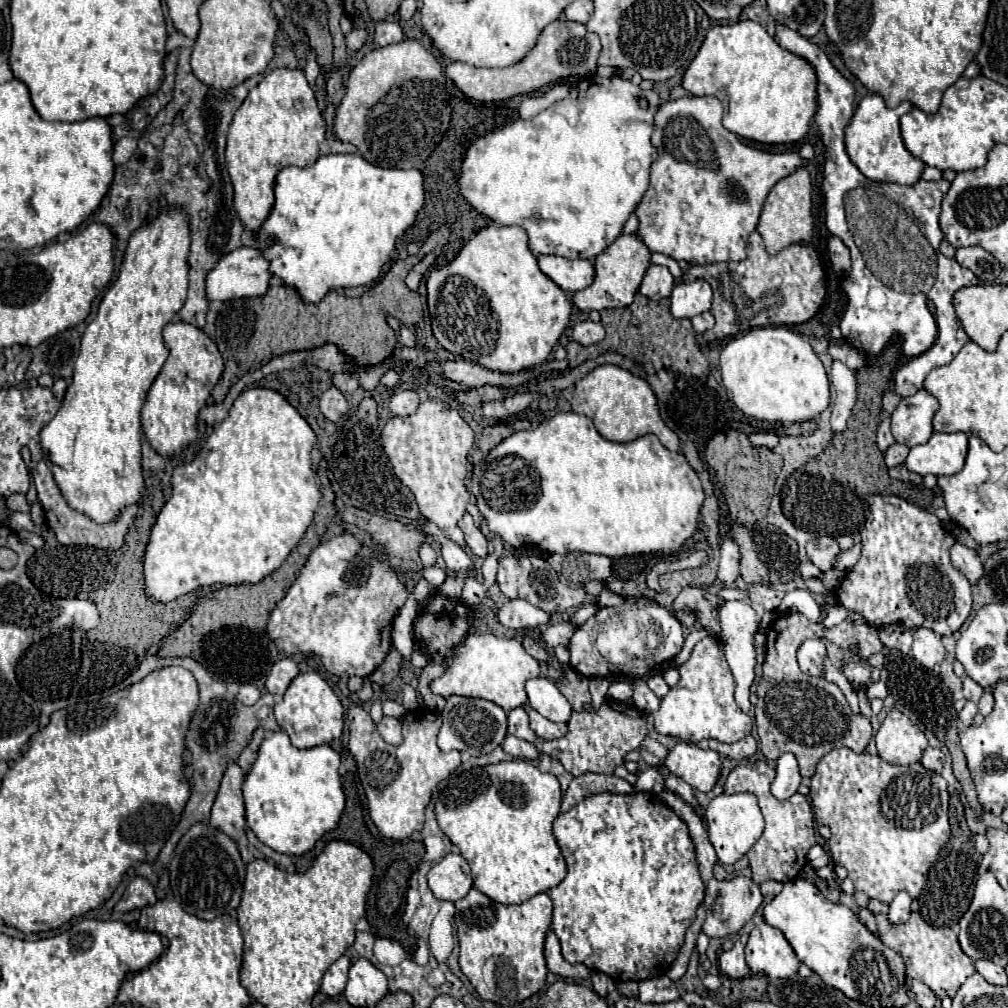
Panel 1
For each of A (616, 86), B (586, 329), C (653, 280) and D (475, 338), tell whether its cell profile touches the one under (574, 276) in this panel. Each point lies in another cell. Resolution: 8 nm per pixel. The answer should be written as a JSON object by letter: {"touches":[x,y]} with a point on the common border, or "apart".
{"A":{"touches":[565,256]},"B":"apart","C":"apart","D":{"touches":[550,278]}}

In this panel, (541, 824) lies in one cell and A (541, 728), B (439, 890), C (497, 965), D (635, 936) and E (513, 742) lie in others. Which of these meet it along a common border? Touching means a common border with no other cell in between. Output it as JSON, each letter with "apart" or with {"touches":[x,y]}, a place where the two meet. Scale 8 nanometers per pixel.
{"A":"apart","B":{"touches":[469,867]},"C":{"touches":[506,904]},"D":{"touches":[560,853]},"E":{"touches":[524,759]}}

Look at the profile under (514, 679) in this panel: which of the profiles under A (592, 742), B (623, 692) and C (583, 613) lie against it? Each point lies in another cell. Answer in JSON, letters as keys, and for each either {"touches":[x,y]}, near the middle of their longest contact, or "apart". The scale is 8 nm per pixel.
{"A":{"touches":[515,708]},"B":"apart","C":"apart"}

